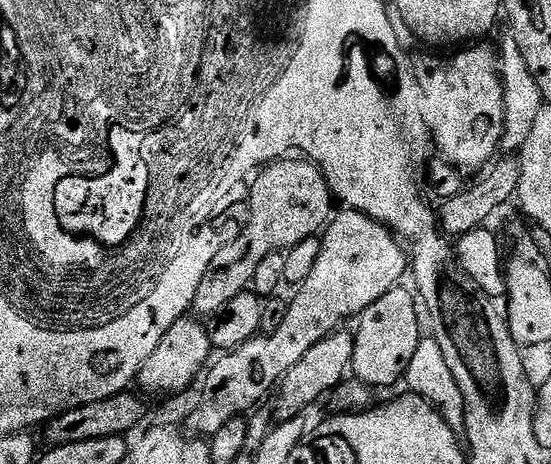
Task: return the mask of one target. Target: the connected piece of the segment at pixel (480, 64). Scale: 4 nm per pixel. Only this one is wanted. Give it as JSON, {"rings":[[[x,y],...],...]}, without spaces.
{"rings":[[[488,42],[473,43],[457,51],[460,52],[457,56],[448,56],[445,60],[440,56],[424,56],[414,64],[435,151],[460,170],[487,165],[497,155],[503,138],[501,61],[497,49],[484,43]]]}

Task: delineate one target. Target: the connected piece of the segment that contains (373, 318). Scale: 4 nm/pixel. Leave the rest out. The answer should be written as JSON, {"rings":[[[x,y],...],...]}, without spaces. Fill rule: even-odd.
{"rings":[[[404,286],[391,288],[378,302],[374,302],[366,311],[360,313],[355,321],[355,340],[353,342],[353,360],[351,371],[359,383],[373,389],[388,388],[405,379],[408,375],[410,358],[414,358],[422,339],[420,316],[416,313],[417,297],[404,289]]]}

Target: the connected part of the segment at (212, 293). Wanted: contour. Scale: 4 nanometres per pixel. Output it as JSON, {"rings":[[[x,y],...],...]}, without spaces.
{"rings":[[[281,158],[267,165],[256,178],[250,184],[249,213],[242,233],[218,250],[218,258],[210,262],[202,278],[202,286],[198,286],[198,294],[191,307],[193,313],[197,312],[197,317],[215,317],[223,312],[226,305],[238,298],[238,294],[249,291],[255,271],[264,258],[272,253],[283,253],[304,239],[315,237],[333,215],[332,190],[319,168],[307,159]]]}

